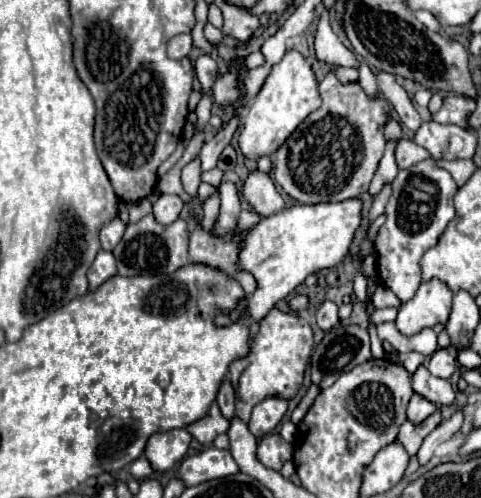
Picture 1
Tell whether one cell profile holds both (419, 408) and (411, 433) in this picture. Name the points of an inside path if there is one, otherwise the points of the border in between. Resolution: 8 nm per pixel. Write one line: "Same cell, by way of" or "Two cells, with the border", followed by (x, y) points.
Two cells, with the border (407, 420), (413, 424), (420, 424), (439, 409)

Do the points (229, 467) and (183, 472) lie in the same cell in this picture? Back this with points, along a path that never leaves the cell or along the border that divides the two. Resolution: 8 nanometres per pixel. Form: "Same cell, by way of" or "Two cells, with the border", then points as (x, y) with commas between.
Same cell, by way of (225, 471), (187, 463)

